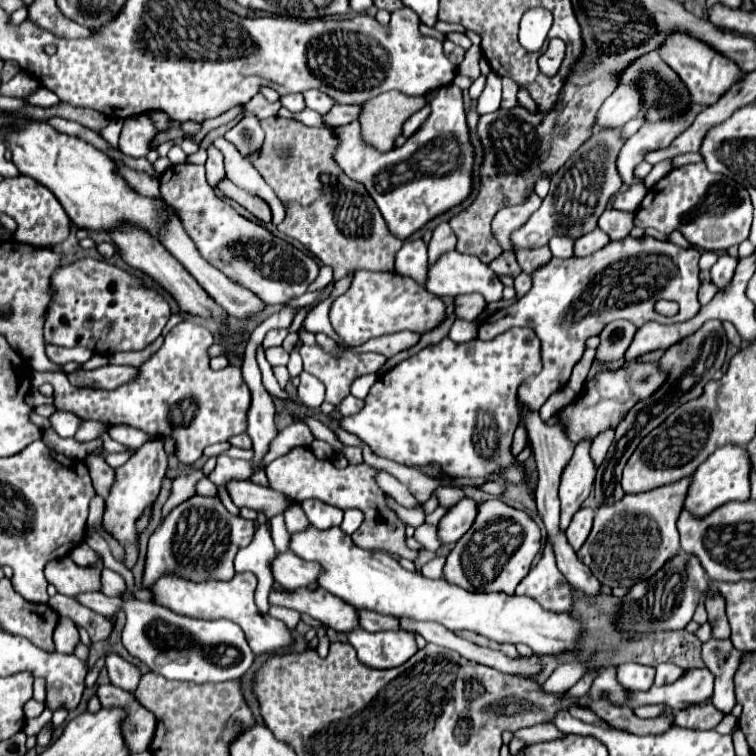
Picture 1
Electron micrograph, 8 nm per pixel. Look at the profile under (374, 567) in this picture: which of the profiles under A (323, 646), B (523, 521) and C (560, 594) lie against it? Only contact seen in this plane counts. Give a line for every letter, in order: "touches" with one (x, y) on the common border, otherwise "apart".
A: apart
B: touches (475, 589)
C: touches (539, 603)

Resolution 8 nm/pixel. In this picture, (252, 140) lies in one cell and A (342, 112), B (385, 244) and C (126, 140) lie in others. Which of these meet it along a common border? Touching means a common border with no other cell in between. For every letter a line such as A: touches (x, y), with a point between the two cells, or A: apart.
A: apart
B: touches (263, 140)
C: apart

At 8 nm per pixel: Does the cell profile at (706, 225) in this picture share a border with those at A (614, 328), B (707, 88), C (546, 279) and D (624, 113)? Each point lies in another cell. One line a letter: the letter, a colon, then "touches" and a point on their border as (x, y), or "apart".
A: apart
B: apart
C: touches (696, 247)
D: apart

